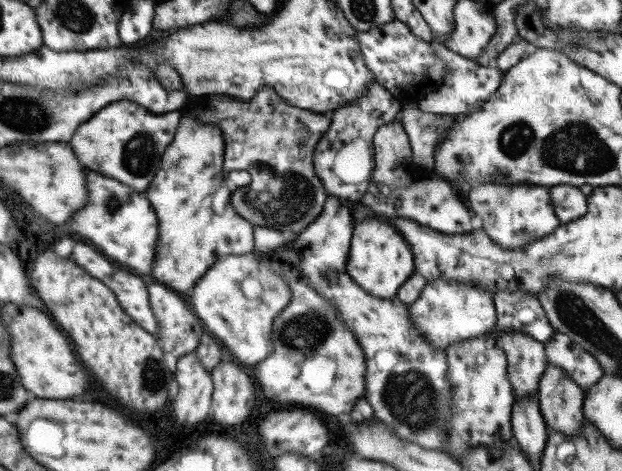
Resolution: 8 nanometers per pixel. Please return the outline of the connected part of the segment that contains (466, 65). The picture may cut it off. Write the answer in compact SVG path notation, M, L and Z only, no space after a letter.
M431 40L429 44L434 53L444 62L446 74L439 87L416 102L419 110L431 114L466 115L471 110L476 110L476 104L479 101L485 101L500 86L499 83L501 83L503 72L497 67L493 65L478 65L477 61L463 58L463 56L447 50L437 40Z

